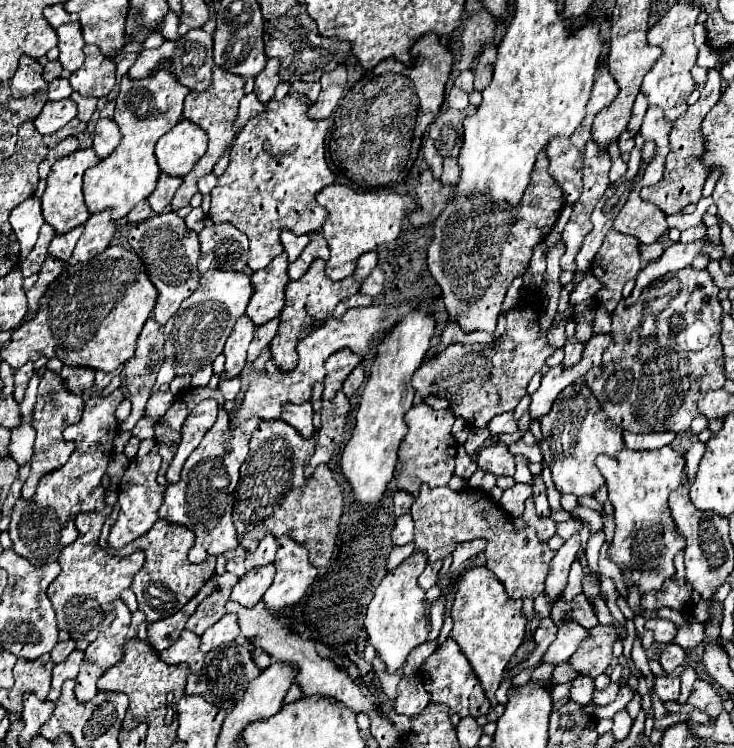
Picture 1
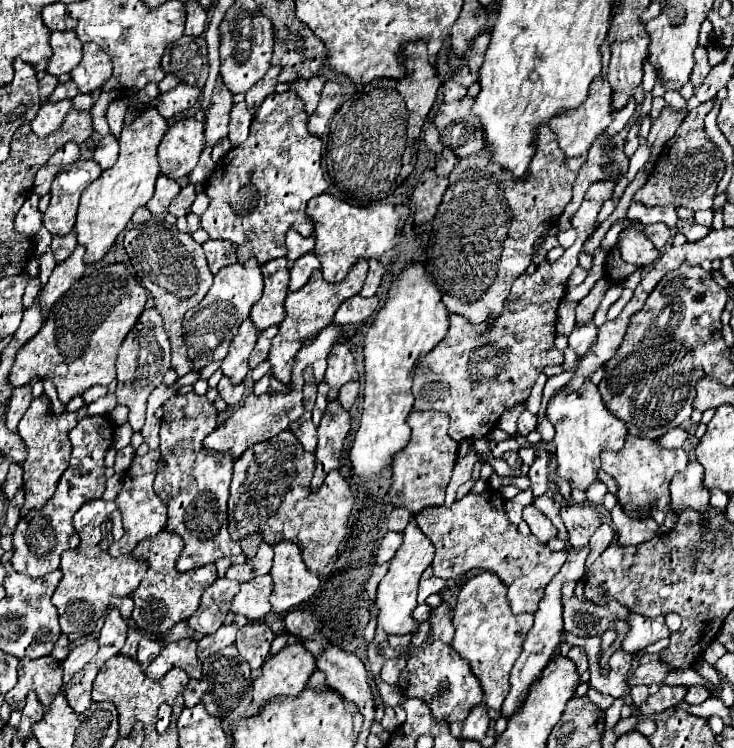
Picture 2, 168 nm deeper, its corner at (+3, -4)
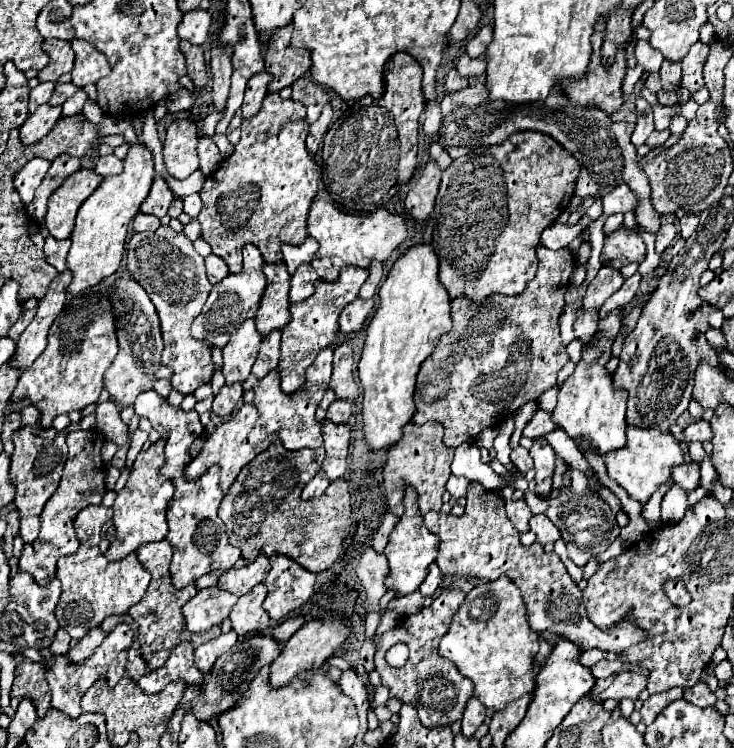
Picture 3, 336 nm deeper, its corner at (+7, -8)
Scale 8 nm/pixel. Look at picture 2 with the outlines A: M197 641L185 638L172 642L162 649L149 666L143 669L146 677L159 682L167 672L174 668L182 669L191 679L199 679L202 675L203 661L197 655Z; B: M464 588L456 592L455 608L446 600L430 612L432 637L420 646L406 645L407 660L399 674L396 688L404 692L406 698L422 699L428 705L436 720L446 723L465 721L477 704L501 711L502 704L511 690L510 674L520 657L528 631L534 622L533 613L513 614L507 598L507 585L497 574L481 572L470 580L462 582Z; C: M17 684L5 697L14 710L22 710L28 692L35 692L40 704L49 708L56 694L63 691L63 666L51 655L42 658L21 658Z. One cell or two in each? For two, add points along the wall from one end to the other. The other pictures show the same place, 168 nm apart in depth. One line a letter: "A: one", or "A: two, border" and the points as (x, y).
A: one
B: two, border (453, 609), (451, 623), (454, 633), (449, 643), (477, 679), (483, 692), (483, 703)
C: one

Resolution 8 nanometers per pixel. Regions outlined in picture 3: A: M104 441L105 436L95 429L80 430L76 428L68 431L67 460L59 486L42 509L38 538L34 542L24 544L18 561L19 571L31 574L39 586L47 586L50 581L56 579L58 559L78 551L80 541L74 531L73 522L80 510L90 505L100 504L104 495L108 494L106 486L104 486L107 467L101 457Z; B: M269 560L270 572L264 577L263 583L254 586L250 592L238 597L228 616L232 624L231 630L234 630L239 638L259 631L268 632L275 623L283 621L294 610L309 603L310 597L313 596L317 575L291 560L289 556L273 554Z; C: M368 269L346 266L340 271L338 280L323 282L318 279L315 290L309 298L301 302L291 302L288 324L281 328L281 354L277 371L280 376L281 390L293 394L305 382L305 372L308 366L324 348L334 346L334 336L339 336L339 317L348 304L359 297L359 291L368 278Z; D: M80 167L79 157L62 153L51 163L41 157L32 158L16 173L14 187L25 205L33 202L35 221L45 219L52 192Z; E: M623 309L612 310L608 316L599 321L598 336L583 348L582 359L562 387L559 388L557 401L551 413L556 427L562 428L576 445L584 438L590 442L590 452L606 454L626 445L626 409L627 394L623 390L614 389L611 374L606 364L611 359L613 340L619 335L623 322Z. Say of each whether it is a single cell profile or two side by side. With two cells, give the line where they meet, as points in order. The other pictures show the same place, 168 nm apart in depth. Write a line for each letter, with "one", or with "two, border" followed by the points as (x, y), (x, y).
A: one
B: two, border (263, 582), (266, 594), (262, 607), (274, 623)
C: one
D: two, border (51, 163), (35, 188), (32, 197), (33, 201)
E: one

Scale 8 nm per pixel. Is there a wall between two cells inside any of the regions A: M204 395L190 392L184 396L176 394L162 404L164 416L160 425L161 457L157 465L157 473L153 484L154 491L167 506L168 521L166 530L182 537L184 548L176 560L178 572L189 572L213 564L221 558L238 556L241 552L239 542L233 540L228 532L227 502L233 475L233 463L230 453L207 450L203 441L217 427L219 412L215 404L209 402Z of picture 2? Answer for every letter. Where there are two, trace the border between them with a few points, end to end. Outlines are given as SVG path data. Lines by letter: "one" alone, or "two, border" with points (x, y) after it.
A: one

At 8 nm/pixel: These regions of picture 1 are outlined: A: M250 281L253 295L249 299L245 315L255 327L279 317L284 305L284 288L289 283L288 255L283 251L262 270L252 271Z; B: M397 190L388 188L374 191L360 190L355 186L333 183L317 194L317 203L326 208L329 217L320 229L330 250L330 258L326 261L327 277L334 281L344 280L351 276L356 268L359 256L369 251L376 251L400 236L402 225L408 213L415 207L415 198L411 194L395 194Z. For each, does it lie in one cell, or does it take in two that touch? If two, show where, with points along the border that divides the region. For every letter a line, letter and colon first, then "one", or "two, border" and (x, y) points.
A: one
B: one

